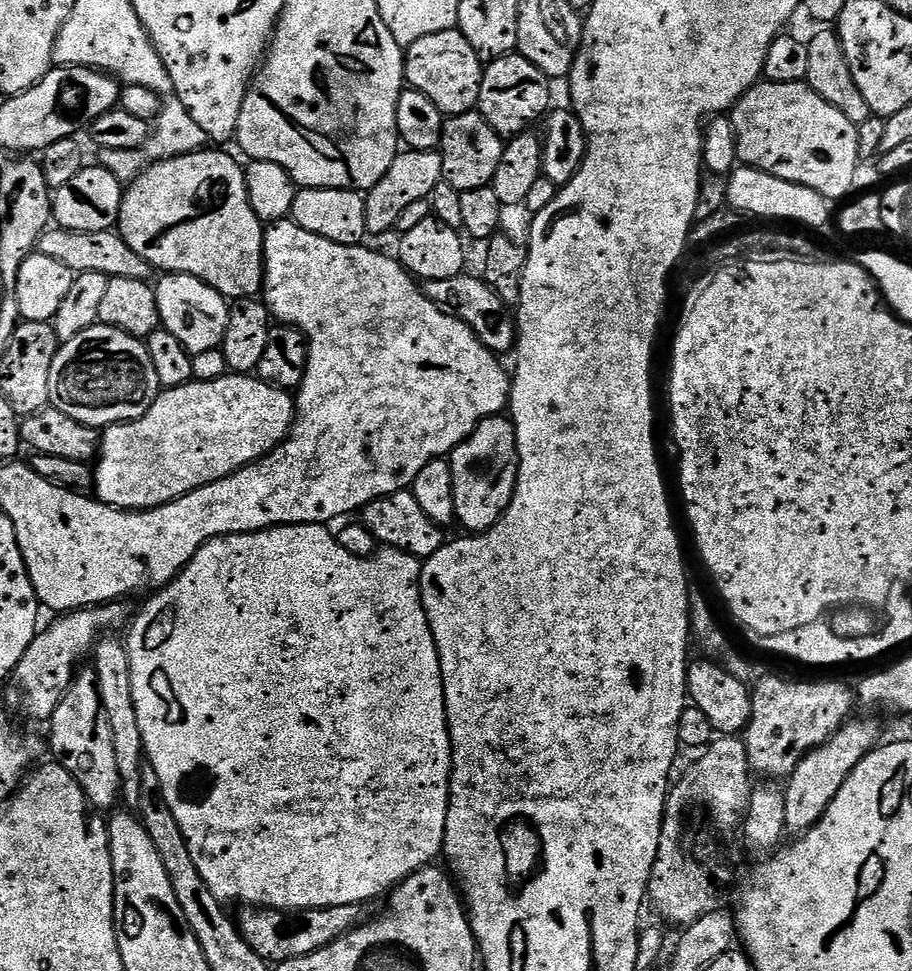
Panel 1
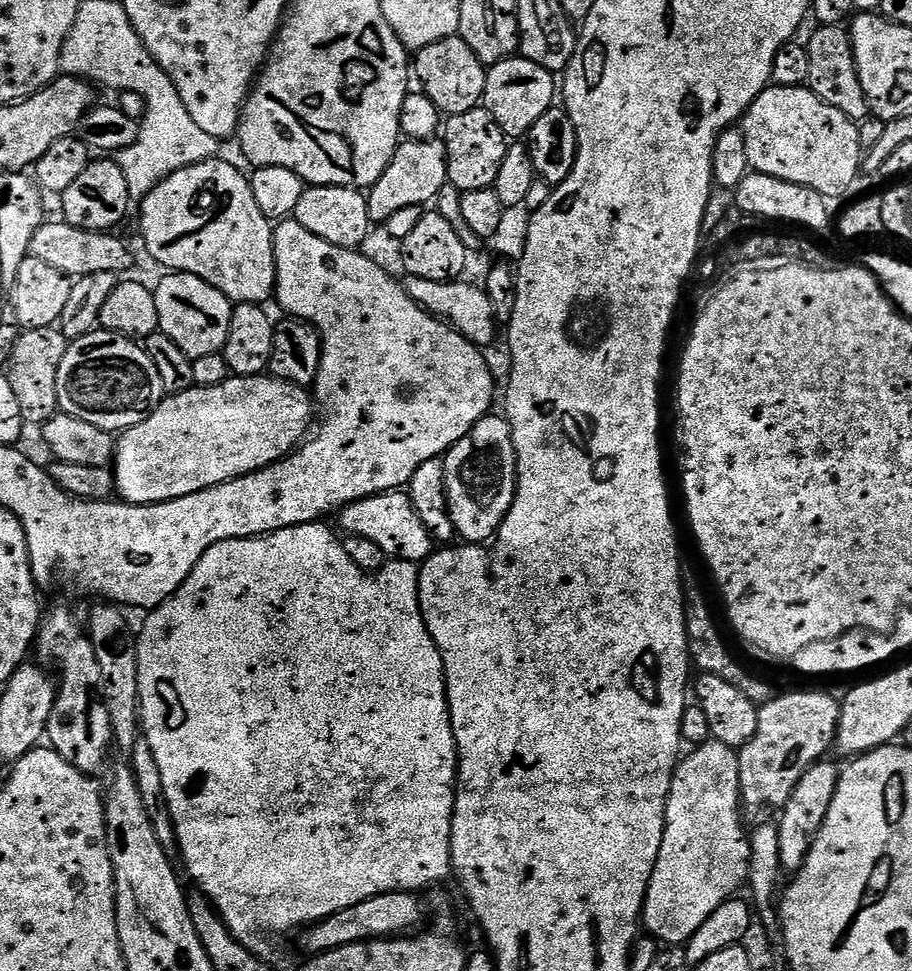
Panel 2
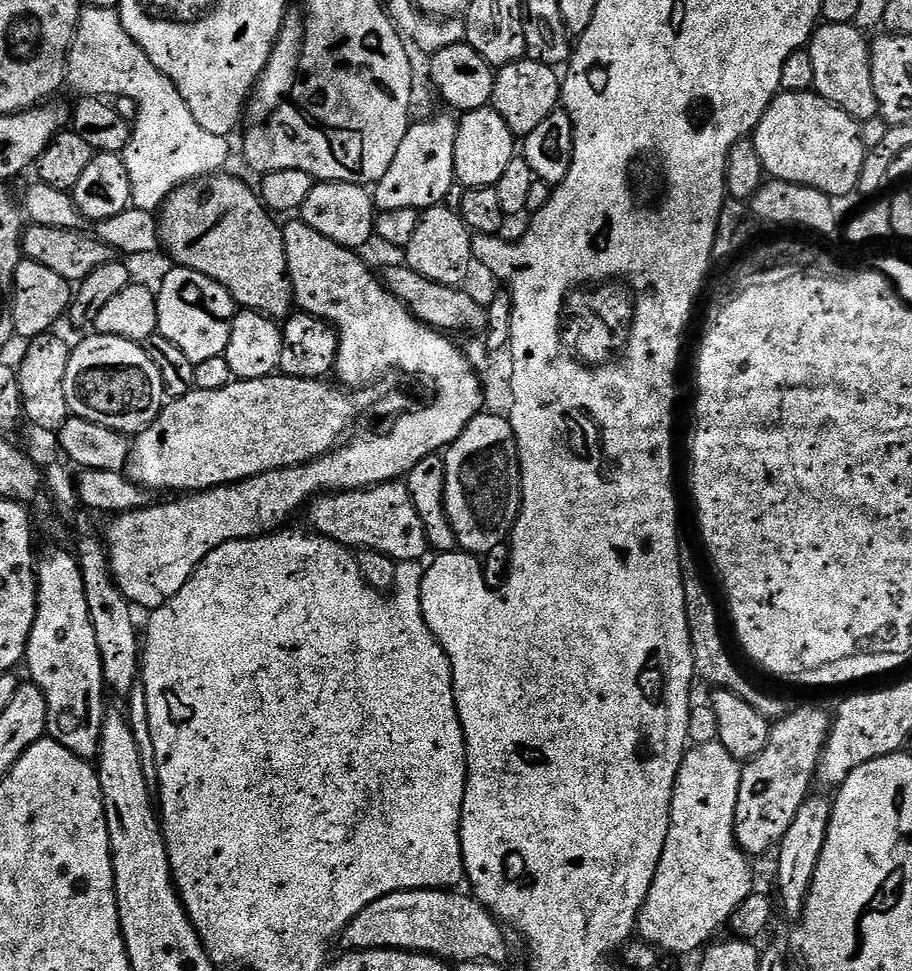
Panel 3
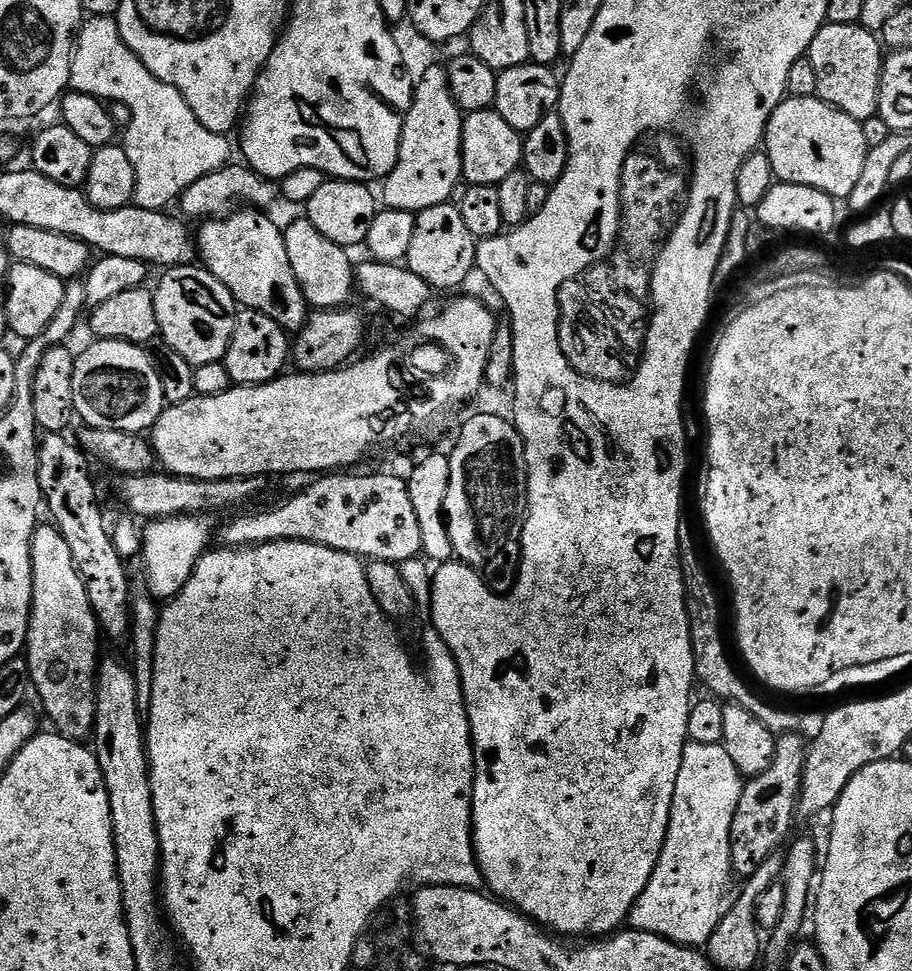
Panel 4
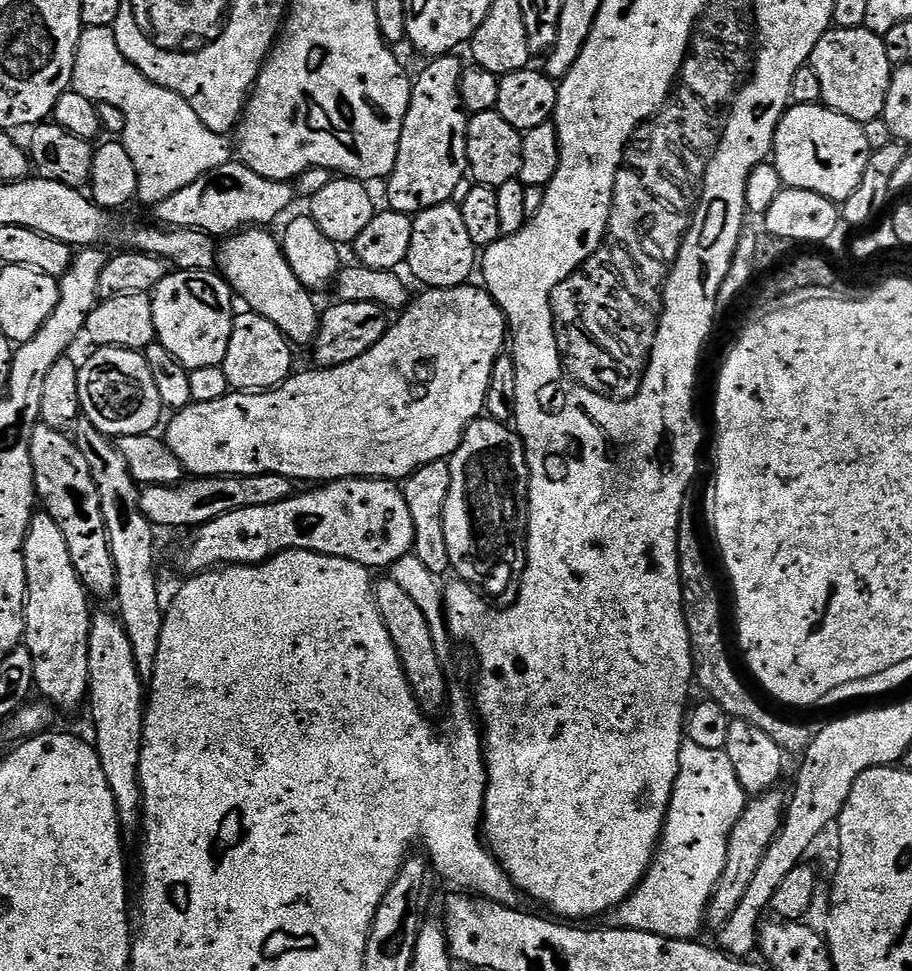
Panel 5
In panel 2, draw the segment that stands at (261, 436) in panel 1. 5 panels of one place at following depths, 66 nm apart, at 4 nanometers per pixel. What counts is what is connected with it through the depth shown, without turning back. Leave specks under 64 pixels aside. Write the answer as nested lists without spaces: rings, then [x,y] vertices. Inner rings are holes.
[[[261,374],[259,376],[229,375],[228,380],[218,386],[194,387],[185,392],[174,392],[165,395],[164,401],[148,415],[146,422],[142,422],[133,428],[125,428],[123,432],[119,433],[116,442],[116,455],[114,457],[116,492],[121,501],[129,504],[165,504],[174,498],[186,498],[186,494],[198,494],[198,490],[206,490],[210,486],[218,486],[222,482],[237,480],[239,476],[257,472],[274,462],[283,460],[286,456],[291,456],[304,443],[313,424],[314,400],[310,395],[309,389],[299,384],[291,384],[285,380],[279,380],[277,376],[271,374]]]

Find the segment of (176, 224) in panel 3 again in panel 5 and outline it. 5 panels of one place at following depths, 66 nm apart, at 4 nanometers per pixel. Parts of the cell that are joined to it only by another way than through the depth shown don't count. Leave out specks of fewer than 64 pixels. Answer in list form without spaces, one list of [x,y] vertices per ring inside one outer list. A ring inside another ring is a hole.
[[[253,226],[229,235],[218,248],[219,275],[227,280],[233,293],[239,299],[241,296],[248,303],[245,305],[251,311],[258,313],[259,316],[266,318],[270,322],[274,322],[274,326],[278,326],[278,330],[282,330],[282,334],[288,337],[293,345],[311,345],[320,329],[321,309],[319,307],[316,308],[316,300],[312,297],[315,295],[309,289],[304,288],[302,282],[298,282],[294,270],[290,270],[290,262],[286,262],[281,241],[277,237],[275,240],[268,232],[271,231],[265,230],[260,226]]]

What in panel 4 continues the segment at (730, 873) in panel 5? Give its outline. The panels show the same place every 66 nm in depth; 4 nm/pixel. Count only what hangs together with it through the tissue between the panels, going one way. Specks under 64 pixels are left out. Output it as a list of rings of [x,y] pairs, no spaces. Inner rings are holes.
[[[781,735],[777,739],[770,766],[766,766],[762,774],[751,777],[745,783],[738,810],[734,814],[734,826],[730,826],[732,871],[737,877],[752,876],[754,870],[758,870],[758,866],[762,866],[766,858],[777,855],[785,841],[793,835],[792,823],[798,820],[805,755],[806,740],[803,735]]]

